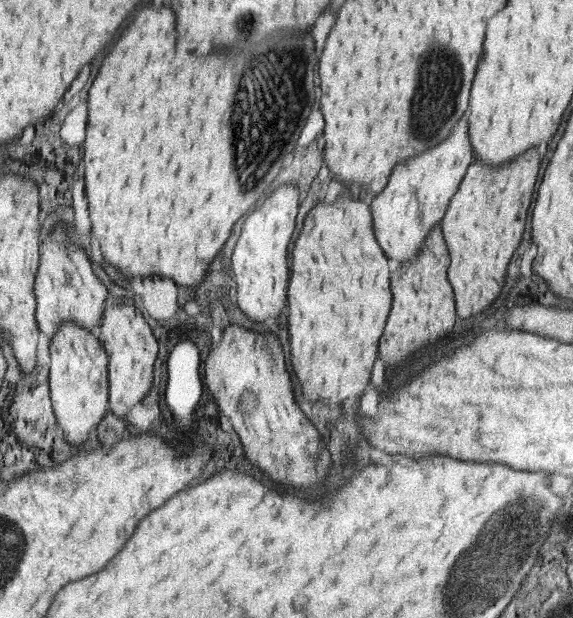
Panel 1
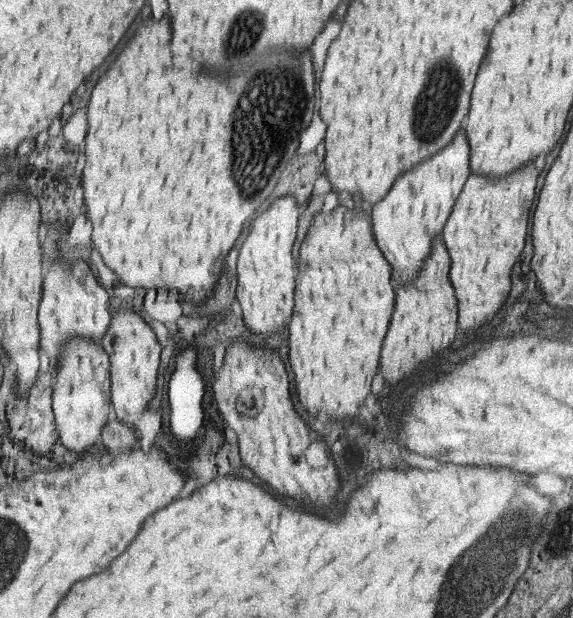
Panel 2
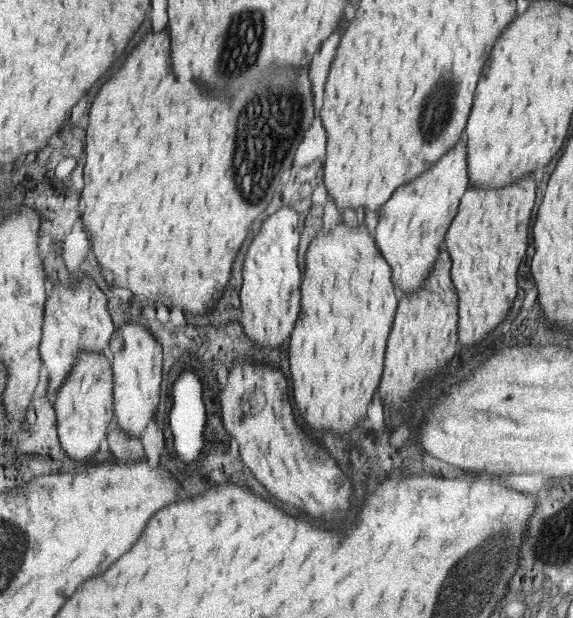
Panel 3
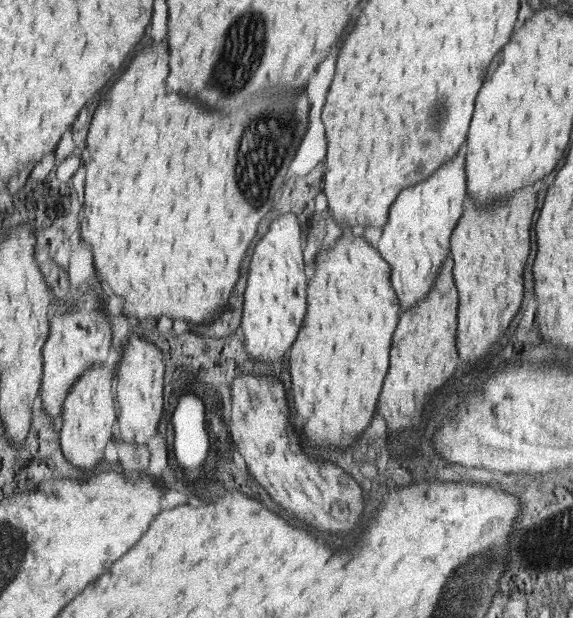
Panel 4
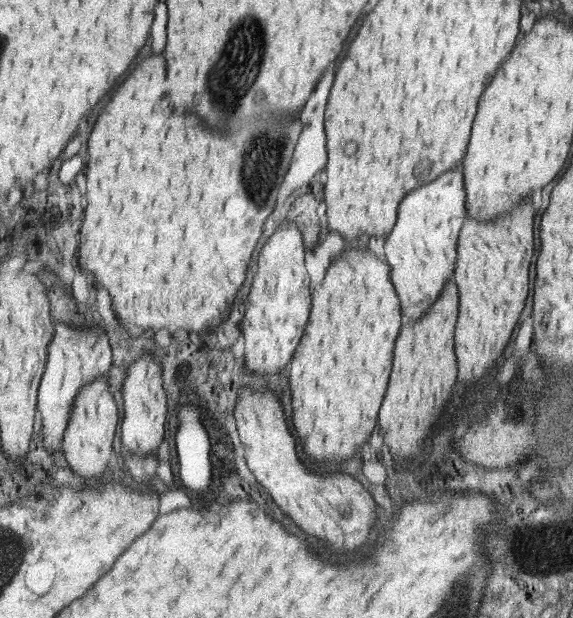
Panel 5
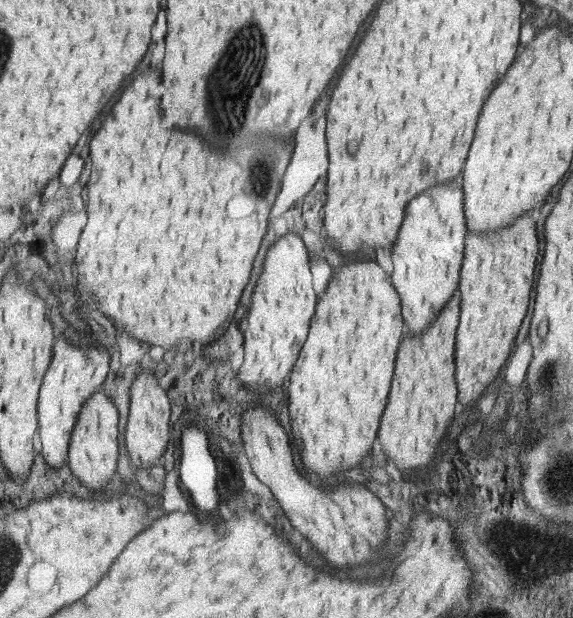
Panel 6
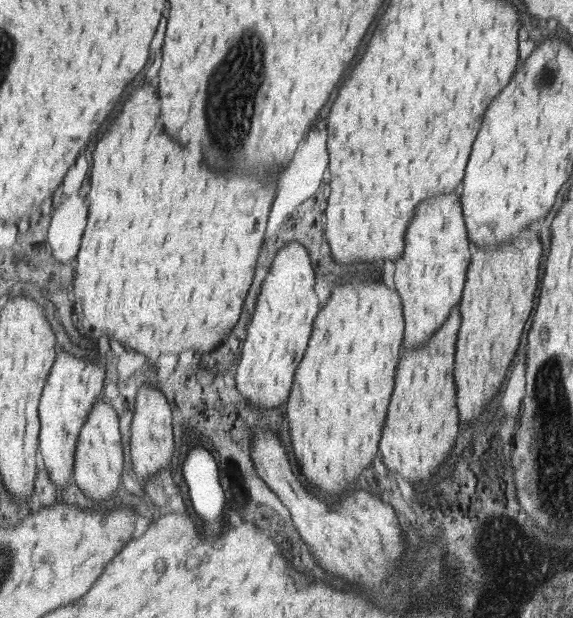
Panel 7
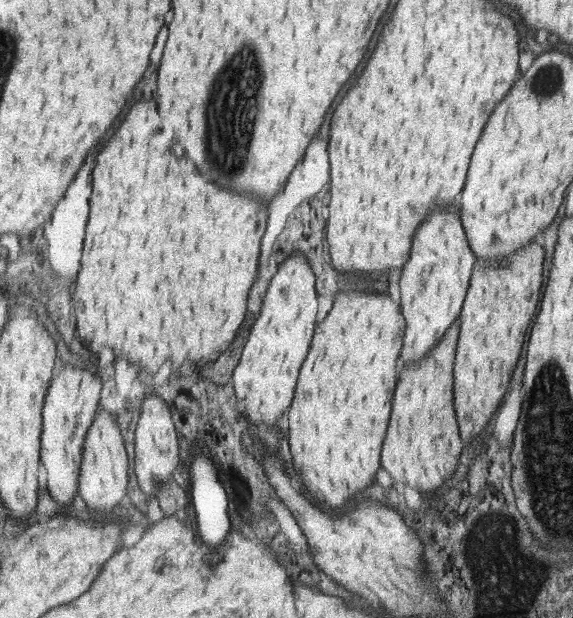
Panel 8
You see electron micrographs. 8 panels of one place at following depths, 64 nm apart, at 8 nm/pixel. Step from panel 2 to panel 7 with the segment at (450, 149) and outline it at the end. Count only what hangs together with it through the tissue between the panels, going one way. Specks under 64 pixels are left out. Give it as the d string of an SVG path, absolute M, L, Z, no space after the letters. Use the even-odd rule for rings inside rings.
M459 190L448 192L424 199L417 206L415 218L405 236L405 252L394 262L395 285L400 298L403 298L404 318L407 319L407 332L404 333L407 350L416 350L427 344L463 298L472 252L460 195Z

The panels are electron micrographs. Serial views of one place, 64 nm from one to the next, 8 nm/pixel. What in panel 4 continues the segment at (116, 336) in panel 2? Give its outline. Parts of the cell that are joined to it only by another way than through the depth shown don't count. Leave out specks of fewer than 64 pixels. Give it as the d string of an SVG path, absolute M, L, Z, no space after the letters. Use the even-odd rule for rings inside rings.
M135 333L124 348L124 357L118 367L116 398L119 398L120 438L130 444L147 446L148 440L156 434L158 422L162 416L162 376L164 376L164 360L157 345L148 344L146 338Z

